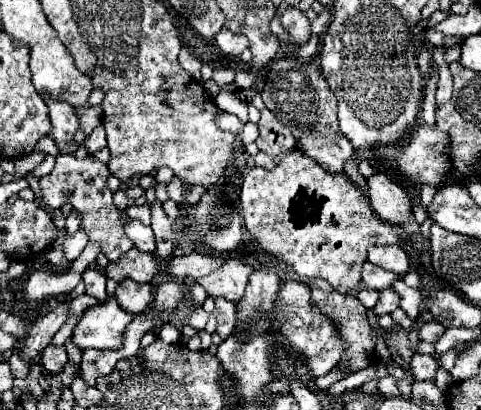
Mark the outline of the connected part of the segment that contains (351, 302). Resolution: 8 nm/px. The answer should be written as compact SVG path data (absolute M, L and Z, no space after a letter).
M313 287L311 293L313 293L313 299L319 305L319 309L337 321L339 333L343 335L343 341L345 341L345 355L343 355L341 363L347 367L347 371L355 373L363 367L369 367L373 363L373 351L375 351L373 347L377 343L377 337L375 337L373 327L369 325L367 309L363 307L363 303L359 303L359 299L353 295L341 295L339 291L323 291L319 287Z

